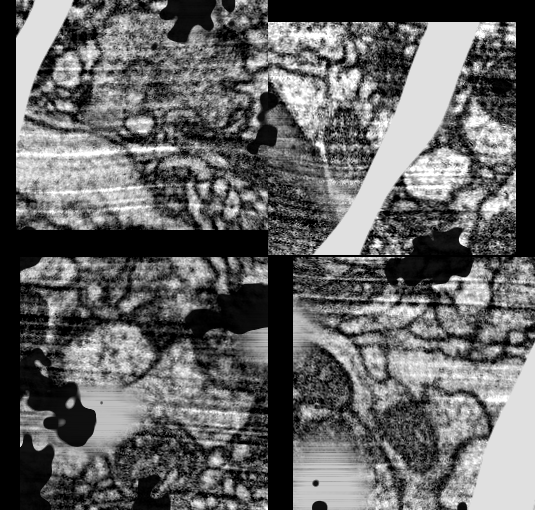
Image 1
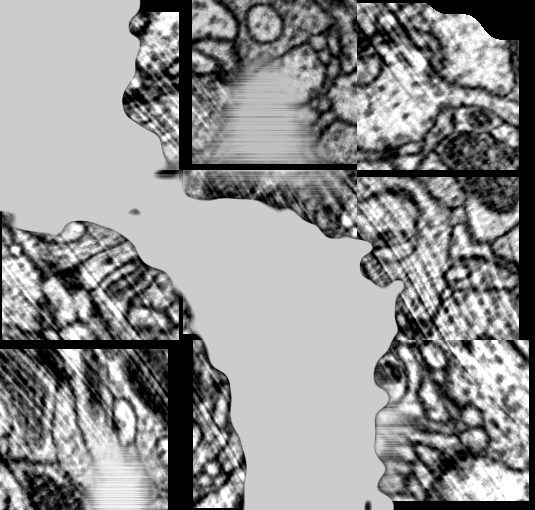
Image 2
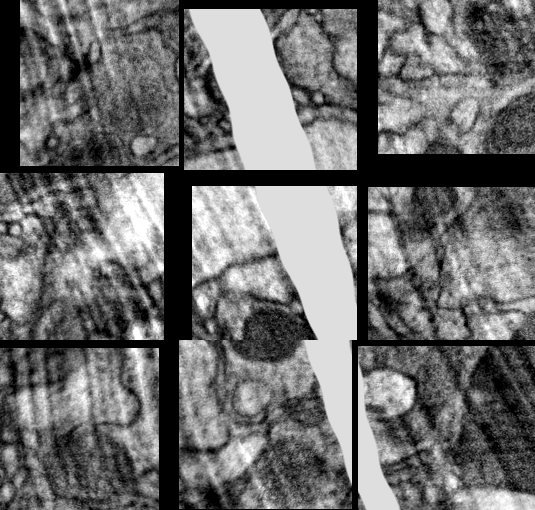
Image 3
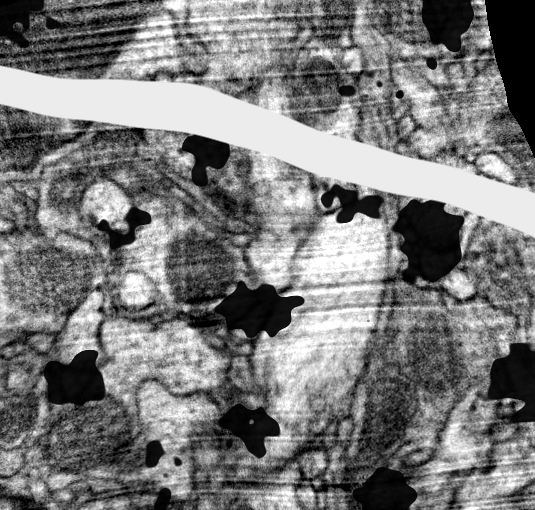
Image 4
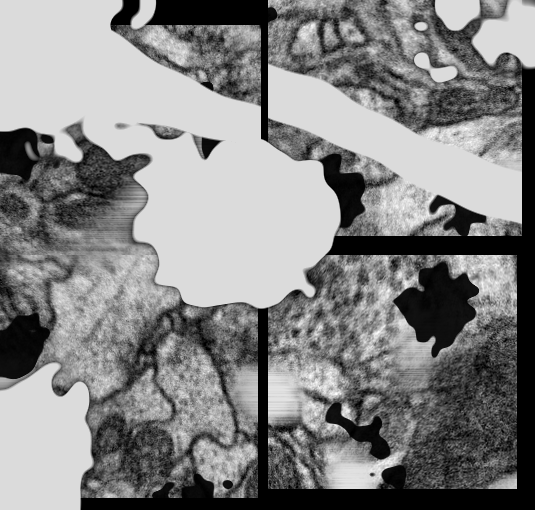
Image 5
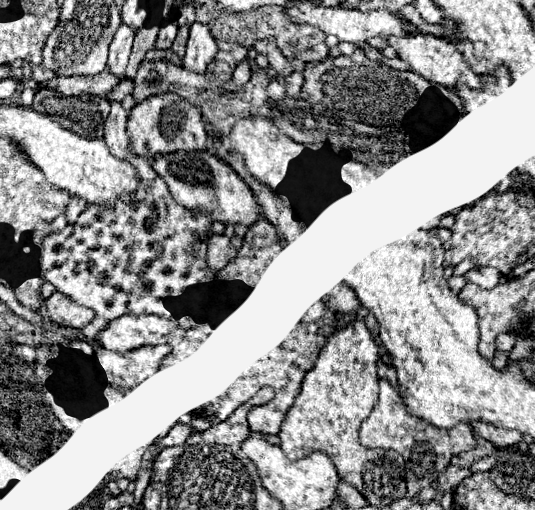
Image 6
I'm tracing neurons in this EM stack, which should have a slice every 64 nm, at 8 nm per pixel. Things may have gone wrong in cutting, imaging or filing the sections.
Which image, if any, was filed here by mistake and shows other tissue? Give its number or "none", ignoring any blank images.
2

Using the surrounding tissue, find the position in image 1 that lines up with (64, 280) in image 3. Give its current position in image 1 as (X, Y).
(213, 280)

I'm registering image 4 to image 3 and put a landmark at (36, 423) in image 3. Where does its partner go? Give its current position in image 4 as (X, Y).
(150, 472)

